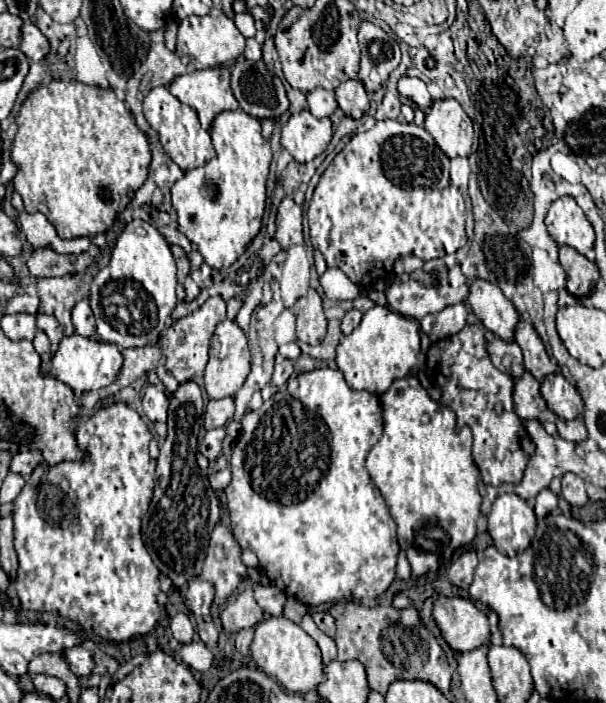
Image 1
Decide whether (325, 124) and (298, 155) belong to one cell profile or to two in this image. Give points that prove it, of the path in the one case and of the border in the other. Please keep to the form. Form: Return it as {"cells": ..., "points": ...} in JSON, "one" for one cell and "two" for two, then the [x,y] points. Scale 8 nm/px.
{"cells":"one","points":[[310,140]]}

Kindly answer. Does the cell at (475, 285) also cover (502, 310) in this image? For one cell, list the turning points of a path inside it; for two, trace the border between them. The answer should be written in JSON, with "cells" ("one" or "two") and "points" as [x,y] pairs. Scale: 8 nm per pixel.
{"cells":"one","points":[[481,301],[498,300]]}

